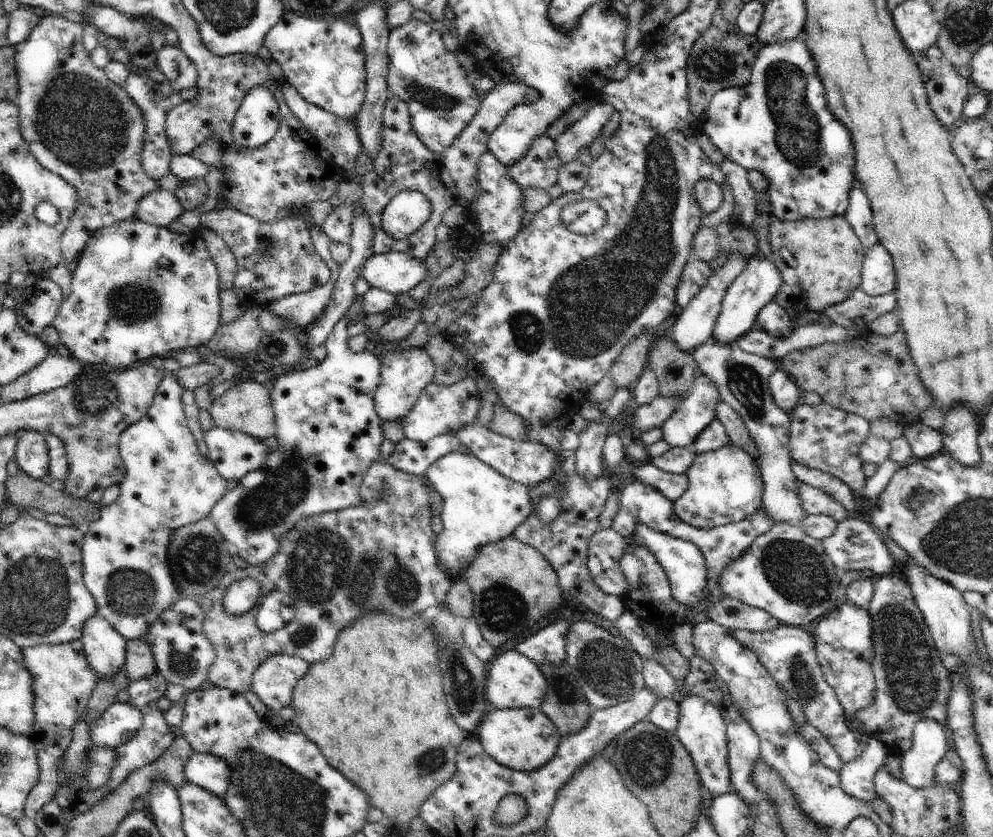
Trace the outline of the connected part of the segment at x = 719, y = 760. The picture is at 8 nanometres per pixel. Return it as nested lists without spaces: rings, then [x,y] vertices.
[[[679,690],[679,695],[675,697],[680,700],[681,719],[674,732],[678,740],[686,747],[688,753],[694,761],[701,784],[716,798],[732,790],[731,770],[728,764],[727,738],[725,733],[725,722],[720,711],[708,699],[700,695],[685,695],[681,697],[683,691]]]

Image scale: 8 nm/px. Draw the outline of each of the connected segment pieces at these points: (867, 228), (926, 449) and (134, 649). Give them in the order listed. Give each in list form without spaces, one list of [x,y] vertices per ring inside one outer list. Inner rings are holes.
[[[854,188],[849,194],[849,203],[843,217],[852,226],[856,236],[865,246],[866,250],[872,248],[878,242],[878,236],[874,232],[874,224],[872,224],[872,210],[868,204],[866,194],[860,188]]]
[[[919,420],[906,425],[903,435],[910,443],[912,454],[918,459],[934,457],[944,452],[941,431],[934,430]]]
[[[145,638],[127,641],[123,669],[127,674],[128,684],[152,676],[157,672],[155,664],[152,649]]]

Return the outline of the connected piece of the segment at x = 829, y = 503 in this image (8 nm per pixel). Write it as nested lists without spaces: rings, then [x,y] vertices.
[[[799,482],[798,496],[801,498],[802,508],[809,515],[818,513],[832,515],[832,518],[835,518],[838,523],[847,518],[847,510],[844,510],[839,502],[817,488]]]

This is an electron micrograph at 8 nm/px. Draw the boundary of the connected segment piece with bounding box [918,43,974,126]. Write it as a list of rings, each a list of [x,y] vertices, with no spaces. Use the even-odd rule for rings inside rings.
[[[936,43],[923,50],[918,68],[932,110],[944,126],[952,126],[963,115],[963,106],[974,91],[970,80],[958,74]]]

